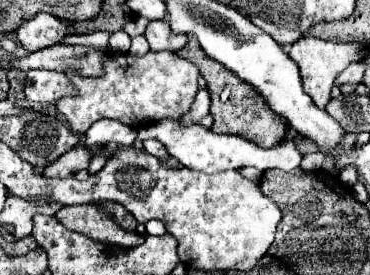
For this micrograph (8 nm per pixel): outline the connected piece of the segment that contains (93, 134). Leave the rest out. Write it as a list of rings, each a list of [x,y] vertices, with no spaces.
[[[97,120],[87,132],[85,132],[85,146],[107,146],[107,144],[123,144],[131,146],[137,138],[137,130],[131,126],[125,126],[117,120]]]

